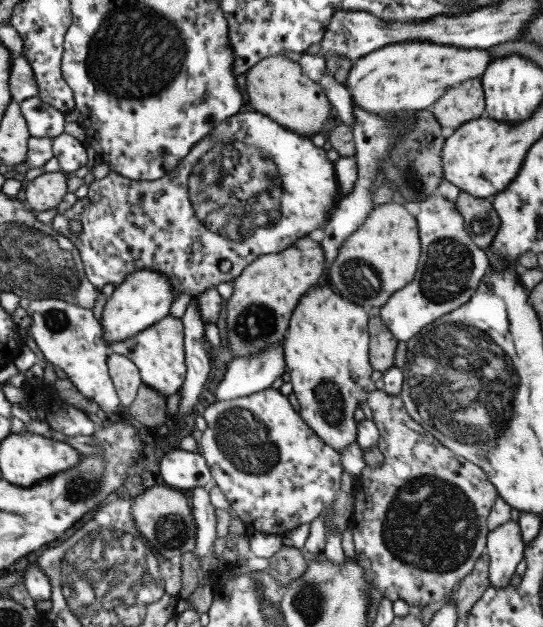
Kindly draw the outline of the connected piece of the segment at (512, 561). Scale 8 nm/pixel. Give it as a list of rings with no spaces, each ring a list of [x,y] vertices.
[[[508,519],[494,527],[485,538],[488,557],[487,571],[492,588],[510,586],[510,576],[516,564],[523,558],[524,542],[516,521]]]

